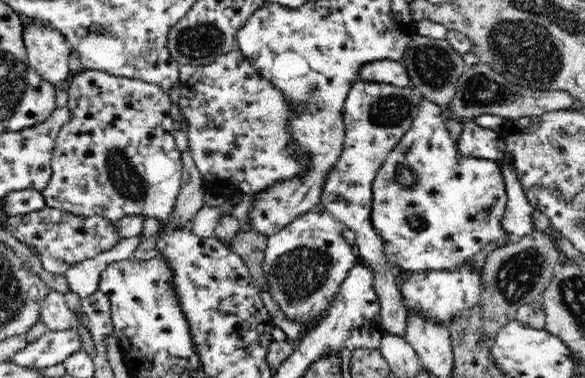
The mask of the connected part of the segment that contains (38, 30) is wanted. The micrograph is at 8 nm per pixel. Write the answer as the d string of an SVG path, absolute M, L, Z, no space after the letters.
M34 19L23 30L27 63L39 74L42 82L61 87L69 80L69 43L59 31Z

